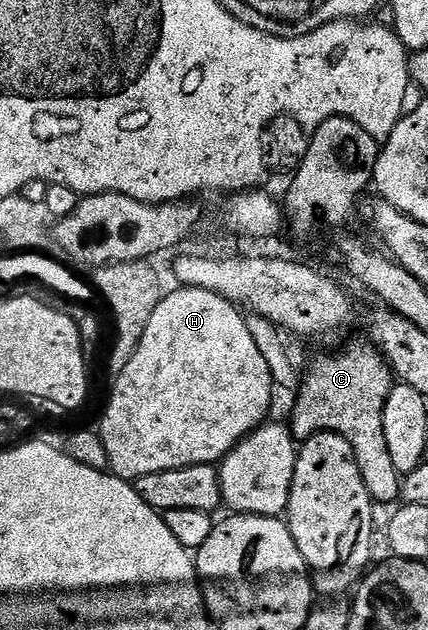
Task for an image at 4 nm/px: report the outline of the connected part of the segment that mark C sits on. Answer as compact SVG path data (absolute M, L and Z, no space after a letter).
M370 340L351 341L340 353L323 353L312 359L297 386L289 420L291 436L296 439L322 432L344 437L353 447L361 479L365 479L365 487L375 503L400 500L401 474L393 467L383 426L383 408L392 386L393 370L382 352Z

